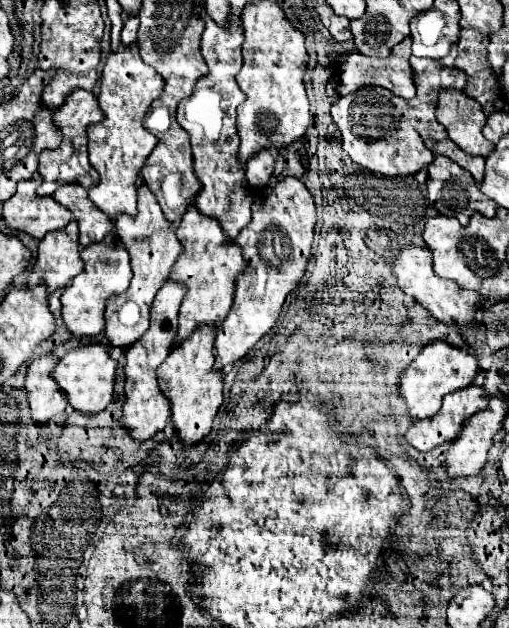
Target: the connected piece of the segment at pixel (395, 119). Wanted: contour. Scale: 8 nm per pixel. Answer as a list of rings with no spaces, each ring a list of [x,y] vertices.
[[[411,56],[411,66],[417,74],[415,98],[405,100],[405,98],[397,98],[395,94],[379,86],[363,86],[355,90],[355,94],[341,96],[331,108],[331,116],[343,134],[343,150],[351,156],[353,162],[367,168],[369,172],[383,176],[417,174],[423,166],[427,166],[435,158],[433,152],[425,146],[425,140],[447,138],[445,128],[435,118],[437,98],[443,88],[465,90],[467,74],[457,68],[445,68],[439,64],[439,60],[431,60],[431,58]]]

